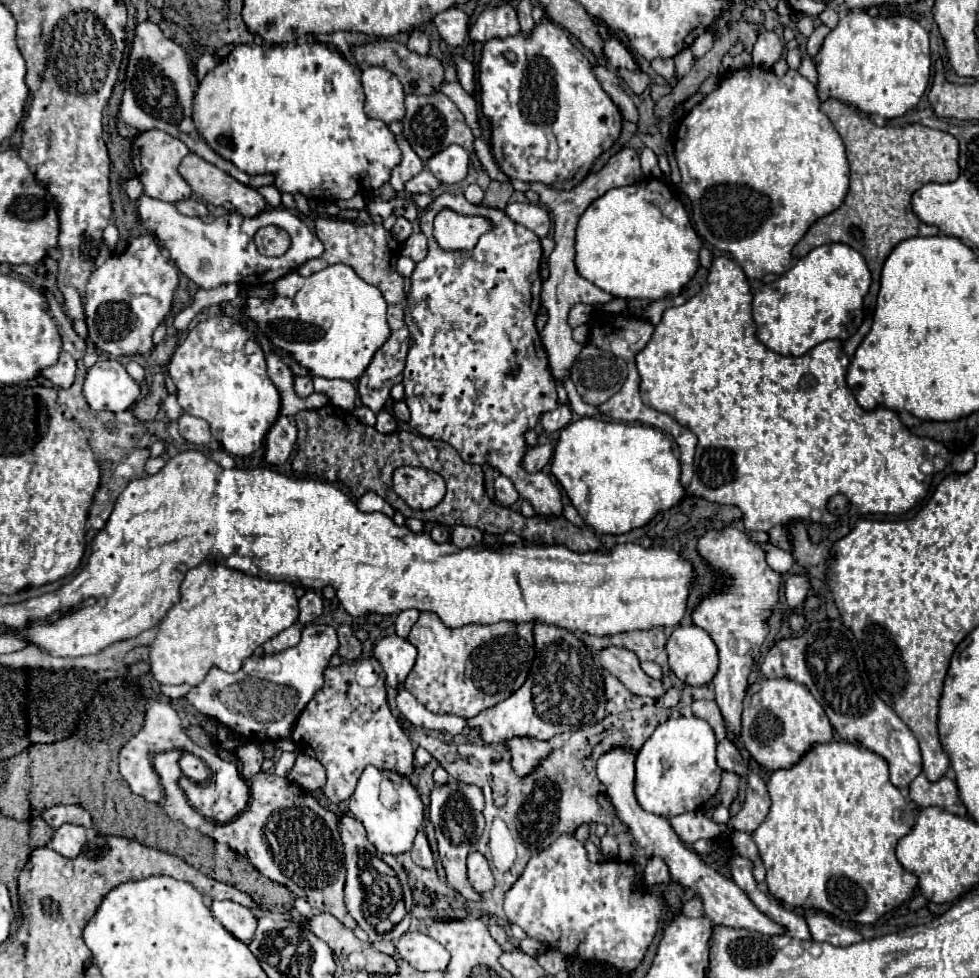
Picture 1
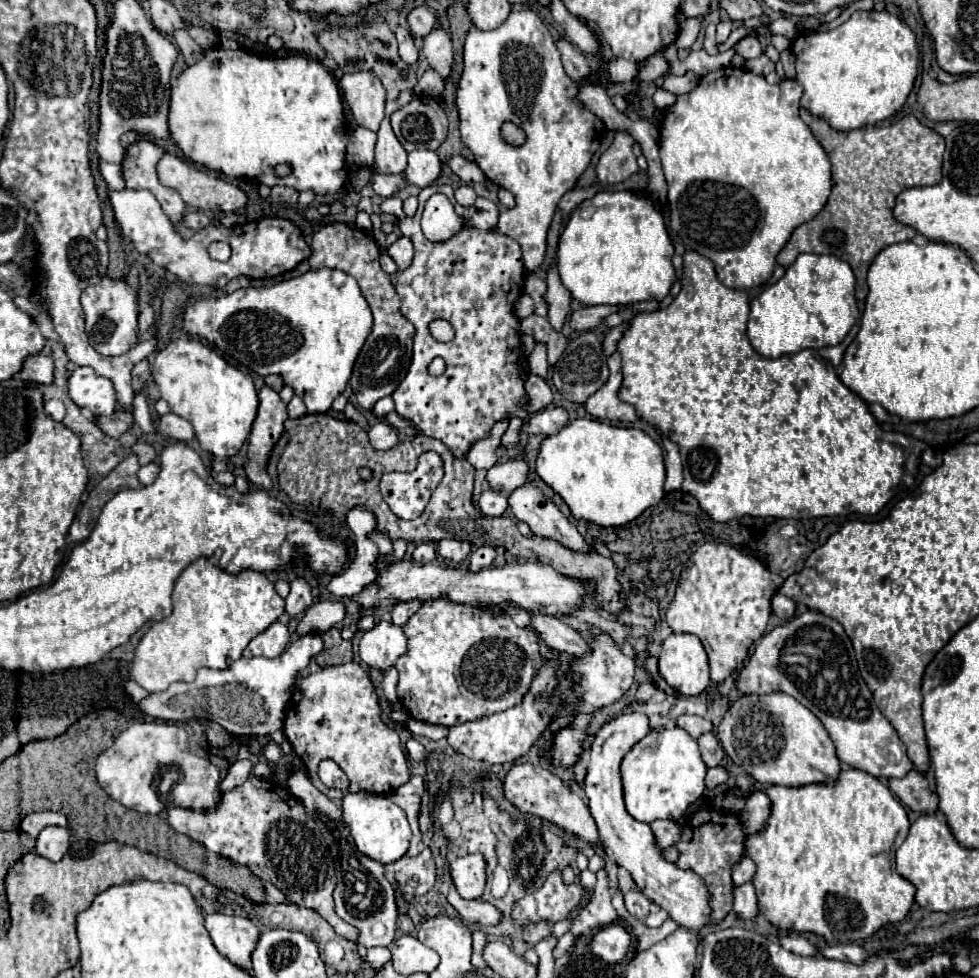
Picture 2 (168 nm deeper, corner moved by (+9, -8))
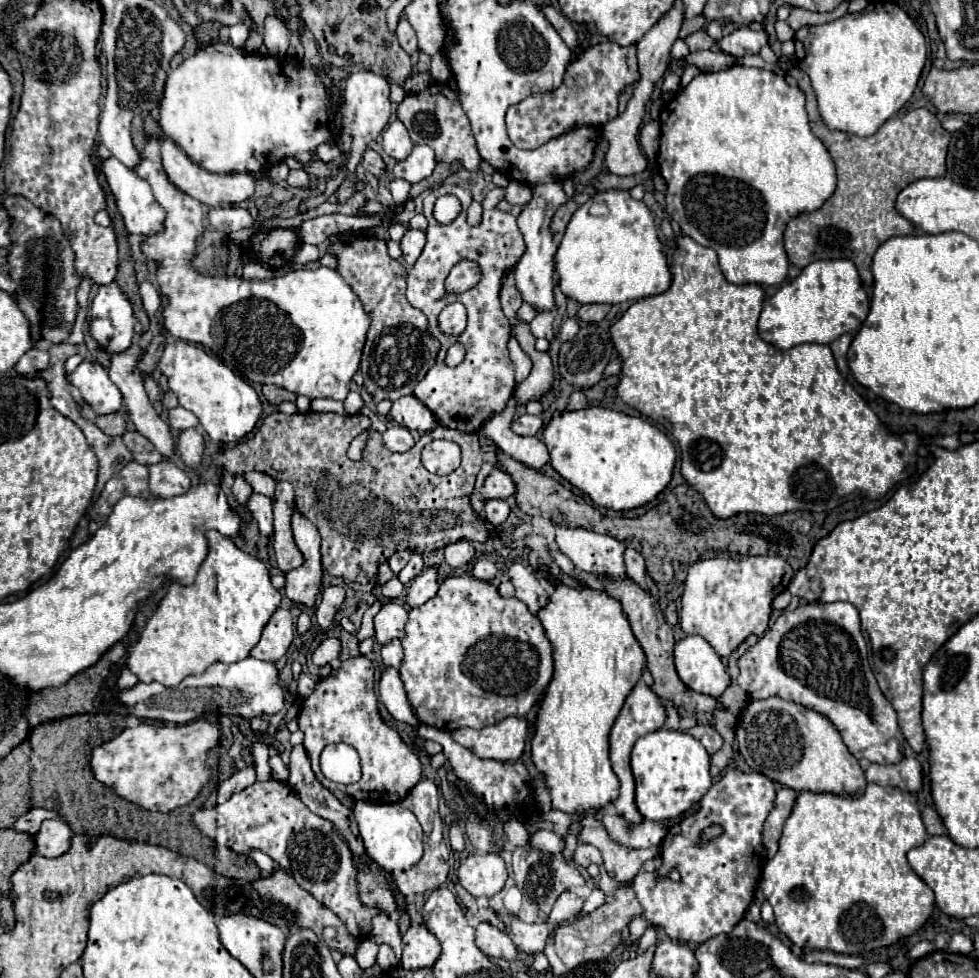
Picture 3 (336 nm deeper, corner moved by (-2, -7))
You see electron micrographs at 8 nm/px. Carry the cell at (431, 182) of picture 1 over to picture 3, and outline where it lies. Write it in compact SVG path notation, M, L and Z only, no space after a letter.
M366 147L364 149L364 155L362 155L362 161L360 161L360 165L366 169L366 171L370 171L370 173L374 173L376 177L378 175L382 175L384 173L384 161L382 161L382 157L374 151L374 149L370 149L370 147Z

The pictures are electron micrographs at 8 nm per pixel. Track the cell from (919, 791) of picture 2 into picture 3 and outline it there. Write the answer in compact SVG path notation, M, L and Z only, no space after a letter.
M904 757L896 765L872 763L866 769L866 779L878 785L892 785L908 793L916 793L922 787L922 765L914 757Z

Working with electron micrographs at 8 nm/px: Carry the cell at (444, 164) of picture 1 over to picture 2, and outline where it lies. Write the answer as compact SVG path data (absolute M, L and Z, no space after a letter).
M415 150L409 154L409 164L405 170L405 178L411 184L417 184L419 188L431 186L435 180L439 180L443 172L443 160L433 150Z

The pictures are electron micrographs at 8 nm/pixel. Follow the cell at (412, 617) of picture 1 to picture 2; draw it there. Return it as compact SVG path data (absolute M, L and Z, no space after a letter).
M413 600L413 602L399 602L397 606L393 606L393 612L391 612L391 616L393 616L393 624L395 626L405 626L407 624L407 620L417 612L421 608L421 602L419 600Z

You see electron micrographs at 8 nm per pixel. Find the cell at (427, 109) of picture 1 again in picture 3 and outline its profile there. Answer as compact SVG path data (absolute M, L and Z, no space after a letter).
M432 83L428 89L420 91L420 93L406 95L404 101L398 105L396 113L398 113L398 119L406 125L414 143L428 145L434 149L436 161L442 161L442 163L458 161L466 169L478 169L480 167L482 157L476 149L476 139L472 135L470 121L468 121L466 113L462 111L462 107L456 99L456 91L450 89L448 85Z

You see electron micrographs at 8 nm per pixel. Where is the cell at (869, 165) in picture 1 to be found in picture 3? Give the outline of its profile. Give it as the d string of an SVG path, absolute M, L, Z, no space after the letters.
M794 71L792 75L800 81L800 87L806 95L806 111L812 133L824 143L834 159L838 187L820 209L802 213L788 221L784 231L788 259L800 269L818 259L850 259L856 265L864 287L870 291L870 267L876 249L894 235L910 235L914 231L912 223L896 211L896 195L916 179L942 177L946 173L944 159L950 133L942 129L940 121L936 127L936 115L928 109L912 109L906 113L906 117L892 117L870 137L830 131L818 113L812 87L802 85L806 75L802 71Z

